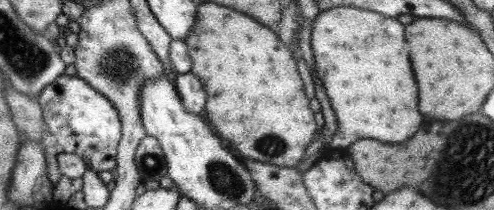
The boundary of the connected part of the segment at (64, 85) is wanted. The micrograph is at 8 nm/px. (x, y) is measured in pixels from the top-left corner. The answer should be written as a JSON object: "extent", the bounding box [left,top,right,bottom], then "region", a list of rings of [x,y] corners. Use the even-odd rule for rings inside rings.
{"extent":[36,74,120,174],"region":[[[61,74],[47,84],[36,97],[41,107],[46,130],[62,152],[73,153],[87,165],[88,170],[99,174],[116,166],[116,146],[120,140],[120,119],[111,102],[85,80],[74,74]]]}

